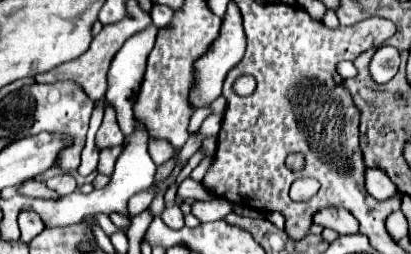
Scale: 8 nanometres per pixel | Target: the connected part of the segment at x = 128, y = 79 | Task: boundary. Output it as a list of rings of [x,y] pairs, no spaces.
[[[149,24],[145,30],[133,34],[125,44],[123,48],[115,54],[113,62],[111,62],[111,68],[109,68],[109,74],[107,74],[107,94],[105,98],[113,104],[113,108],[117,110],[117,122],[119,122],[119,128],[125,136],[133,134],[135,130],[135,118],[133,118],[133,98],[137,96],[137,88],[141,86],[141,78],[145,74],[145,62],[147,62],[147,56],[155,44],[155,36],[157,36],[157,26],[155,24]]]

